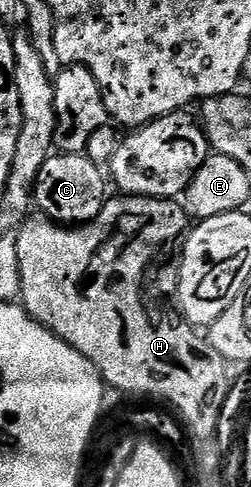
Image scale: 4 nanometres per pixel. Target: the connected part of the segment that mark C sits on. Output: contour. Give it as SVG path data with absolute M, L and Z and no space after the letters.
M60 152L49 156L46 166L42 166L42 170L36 179L34 189L35 207L48 219L56 221L61 226L89 224L104 209L106 203L106 195L104 196L106 176L105 173L103 176L100 172L103 172L101 165L95 164L94 161L88 159L87 155L78 152Z

